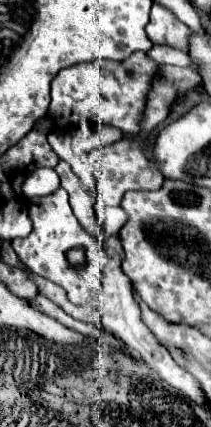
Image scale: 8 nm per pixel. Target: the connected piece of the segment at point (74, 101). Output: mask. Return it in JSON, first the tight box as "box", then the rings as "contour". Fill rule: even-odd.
{"box":[48,53,158,135],"contour":[[[134,53],[134,57],[122,61],[122,65],[114,65],[114,61],[94,61],[90,65],[62,69],[62,73],[52,81],[52,103],[48,115],[61,132],[72,124],[87,121],[90,125],[114,125],[124,135],[136,135],[140,133],[146,91],[150,89],[156,71],[158,65],[144,53]]]}

